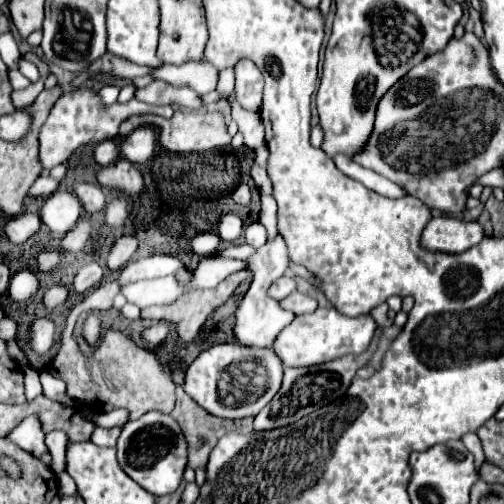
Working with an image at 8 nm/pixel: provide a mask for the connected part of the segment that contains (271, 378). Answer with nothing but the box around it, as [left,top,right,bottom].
[184,343,282,419]

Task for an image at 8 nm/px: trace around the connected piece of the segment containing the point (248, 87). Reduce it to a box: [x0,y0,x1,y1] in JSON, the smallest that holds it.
[236,59,264,113]

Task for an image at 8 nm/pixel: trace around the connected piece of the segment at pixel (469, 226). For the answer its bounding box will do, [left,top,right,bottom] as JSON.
[420,217,484,253]

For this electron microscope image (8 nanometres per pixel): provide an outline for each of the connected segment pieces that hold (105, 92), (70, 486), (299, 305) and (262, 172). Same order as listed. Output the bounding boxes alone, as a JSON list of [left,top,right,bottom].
[[100,83,120,103],[58,473,76,495],[280,293,318,315],[250,161,272,193]]

